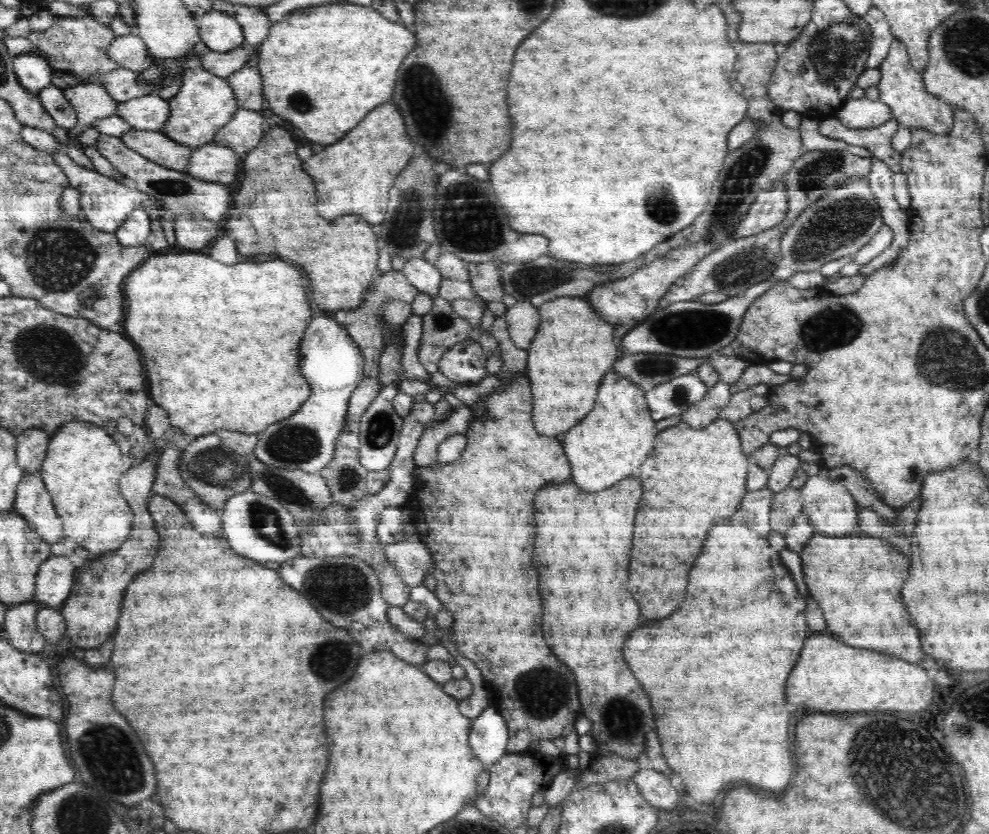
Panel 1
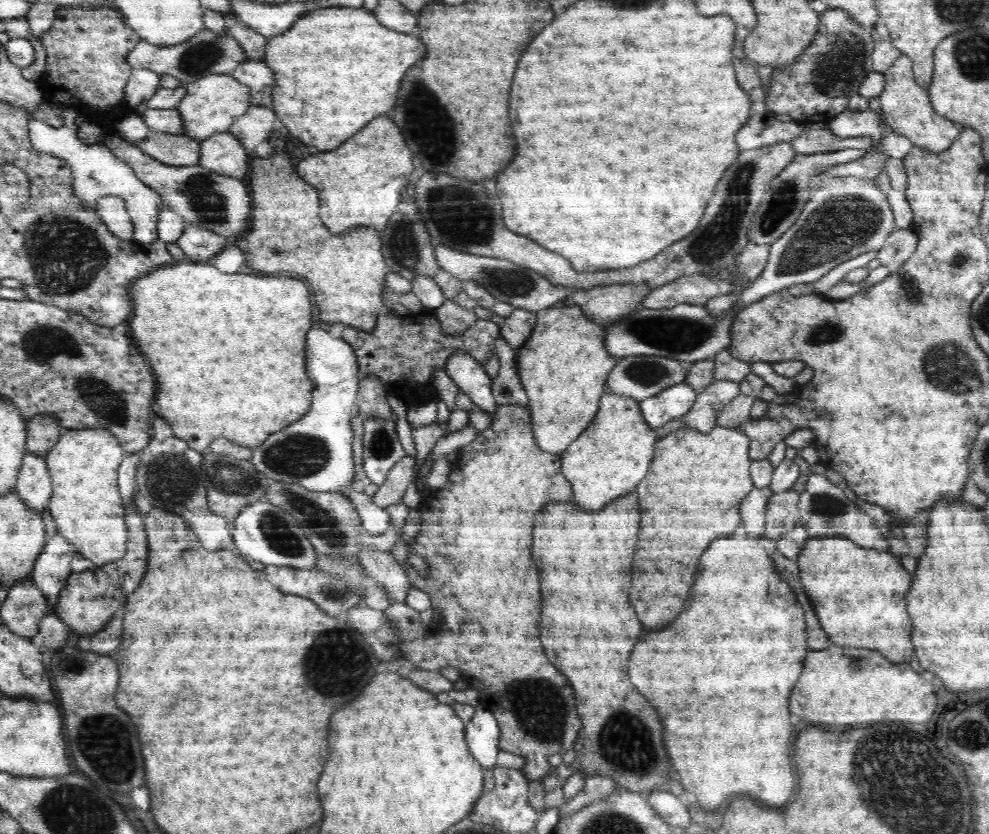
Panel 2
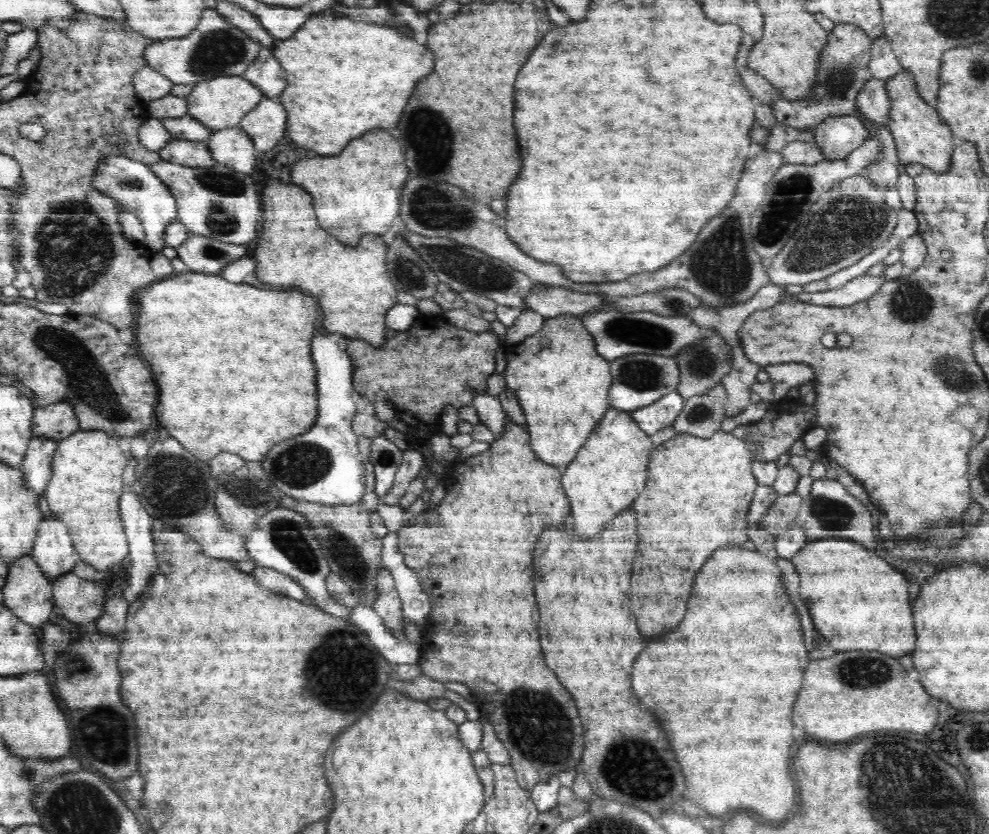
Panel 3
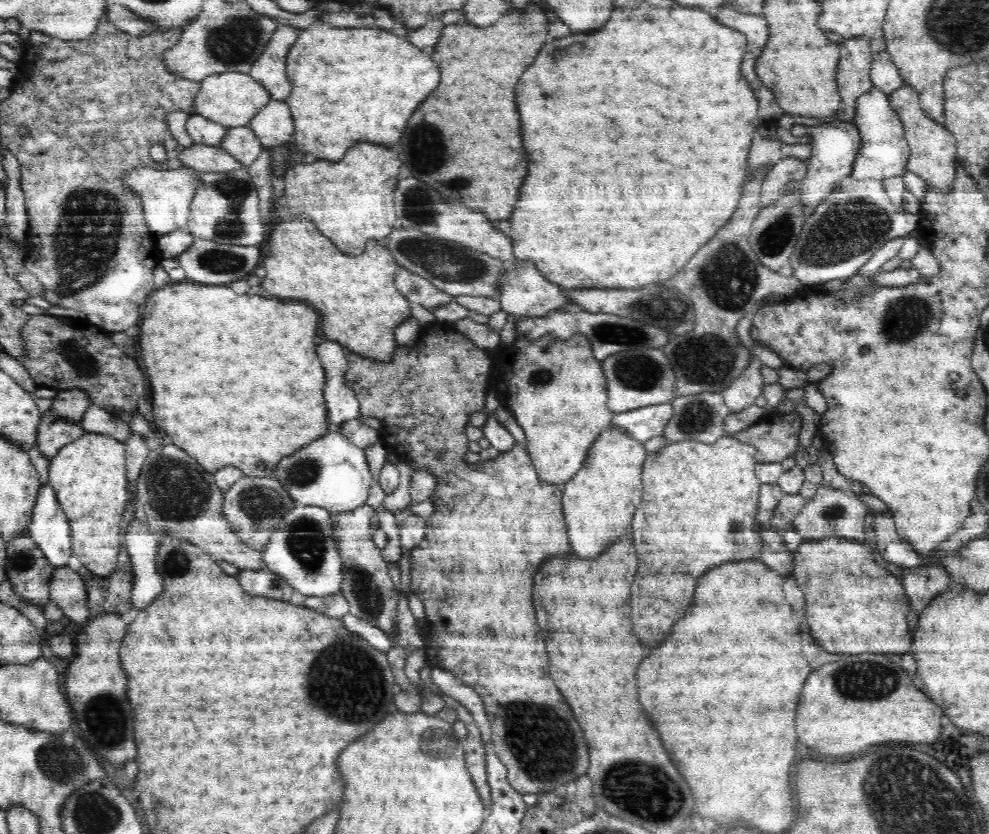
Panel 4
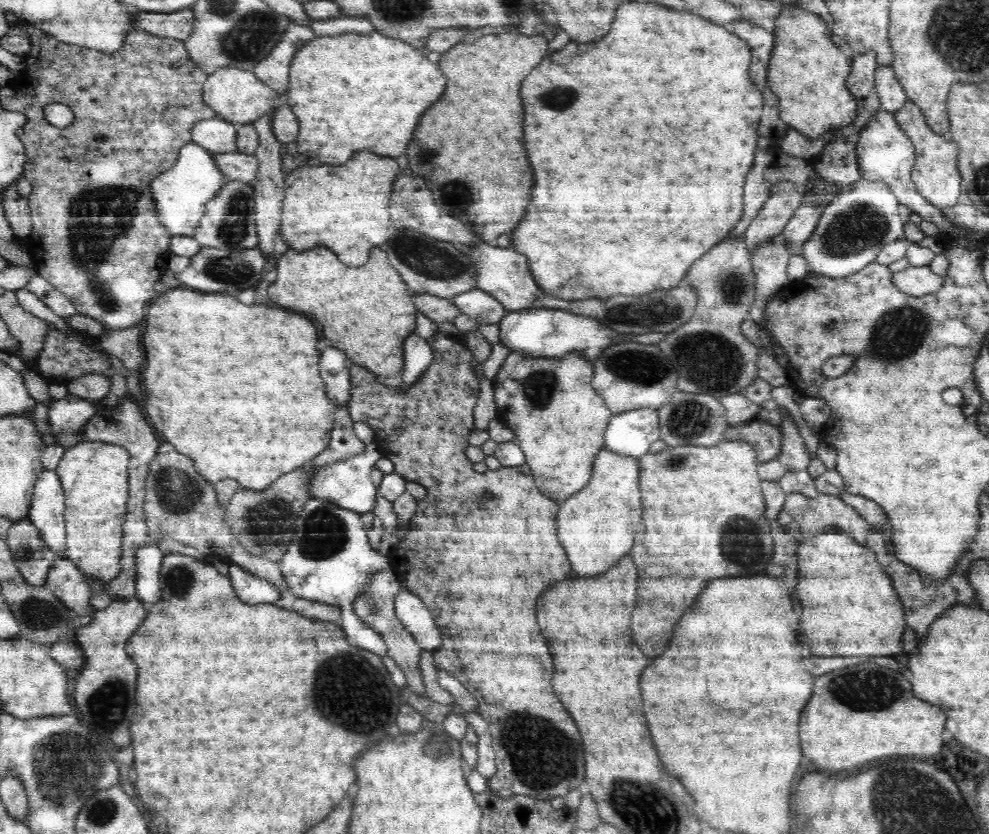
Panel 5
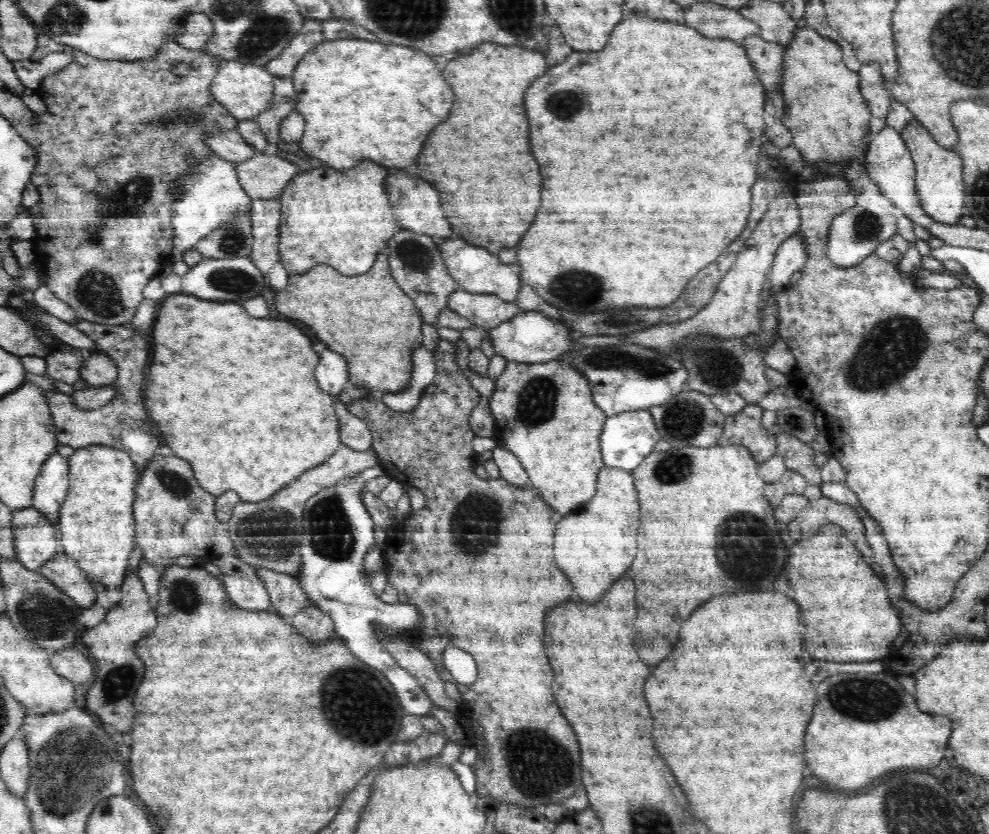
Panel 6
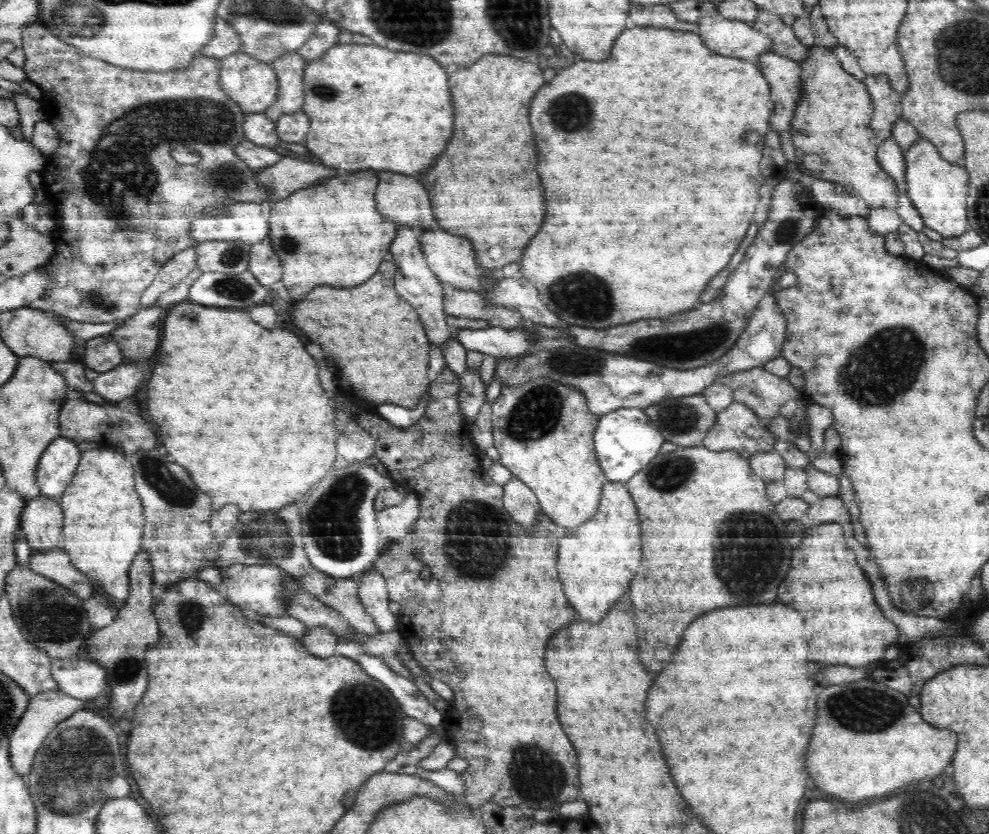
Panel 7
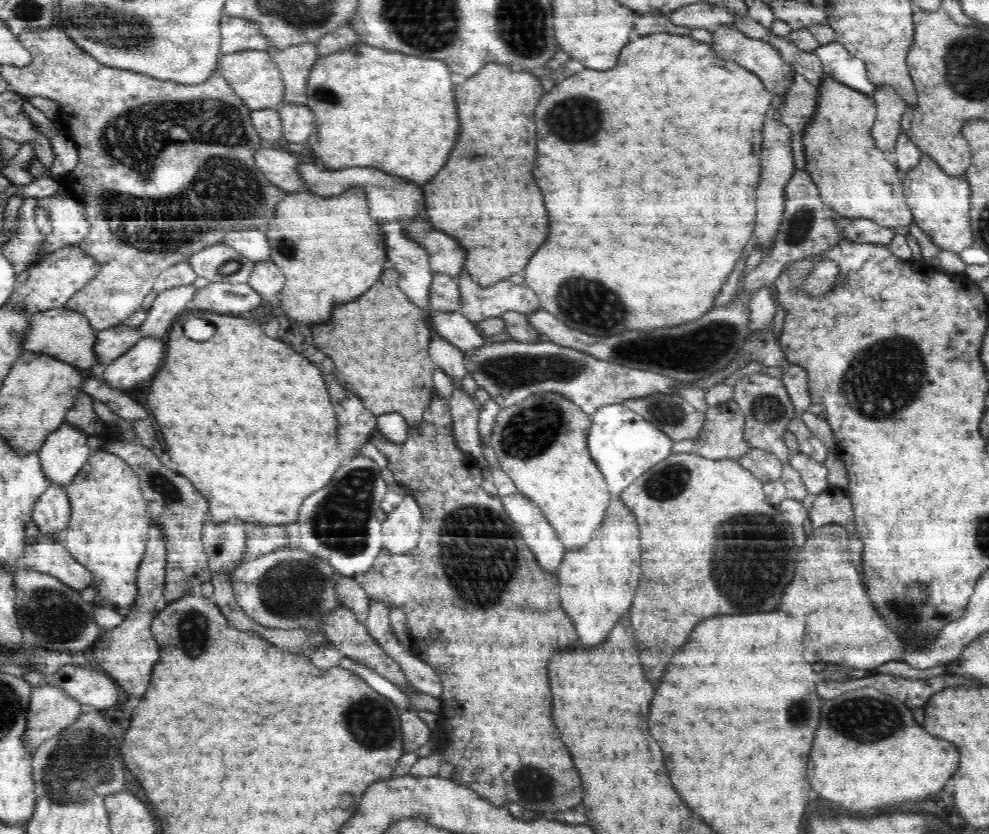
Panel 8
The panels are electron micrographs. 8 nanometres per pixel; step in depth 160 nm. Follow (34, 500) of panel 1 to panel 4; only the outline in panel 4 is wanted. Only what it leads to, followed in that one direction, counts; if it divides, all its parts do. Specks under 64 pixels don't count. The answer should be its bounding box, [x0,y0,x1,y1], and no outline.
[37,410,84,459]

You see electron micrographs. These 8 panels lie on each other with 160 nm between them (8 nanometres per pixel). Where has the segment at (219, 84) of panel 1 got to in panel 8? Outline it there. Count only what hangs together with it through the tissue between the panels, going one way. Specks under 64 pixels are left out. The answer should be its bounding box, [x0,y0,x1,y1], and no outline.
[219,49,285,111]

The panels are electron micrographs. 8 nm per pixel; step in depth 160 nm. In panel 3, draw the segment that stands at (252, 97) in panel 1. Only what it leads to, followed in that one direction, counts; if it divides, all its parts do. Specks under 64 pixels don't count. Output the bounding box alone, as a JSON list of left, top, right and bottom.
[241,46,286,99]

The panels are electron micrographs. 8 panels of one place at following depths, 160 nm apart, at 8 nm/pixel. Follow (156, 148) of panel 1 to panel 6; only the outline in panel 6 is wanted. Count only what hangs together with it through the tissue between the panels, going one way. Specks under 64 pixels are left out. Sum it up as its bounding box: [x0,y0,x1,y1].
[234,151,301,200]

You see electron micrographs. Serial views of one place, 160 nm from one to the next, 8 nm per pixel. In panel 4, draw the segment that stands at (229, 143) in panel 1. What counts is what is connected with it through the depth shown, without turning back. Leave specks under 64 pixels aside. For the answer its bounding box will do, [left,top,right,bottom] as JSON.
[248,100,294,149]

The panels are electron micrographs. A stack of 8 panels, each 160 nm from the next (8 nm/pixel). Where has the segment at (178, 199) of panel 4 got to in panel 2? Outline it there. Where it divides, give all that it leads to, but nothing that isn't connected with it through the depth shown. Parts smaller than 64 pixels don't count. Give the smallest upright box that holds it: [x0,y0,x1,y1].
[28,108,164,246]

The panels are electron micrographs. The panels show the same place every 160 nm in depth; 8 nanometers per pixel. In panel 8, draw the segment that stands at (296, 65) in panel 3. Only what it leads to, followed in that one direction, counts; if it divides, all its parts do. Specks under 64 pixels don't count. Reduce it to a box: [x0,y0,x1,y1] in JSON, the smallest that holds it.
[306,43,460,186]

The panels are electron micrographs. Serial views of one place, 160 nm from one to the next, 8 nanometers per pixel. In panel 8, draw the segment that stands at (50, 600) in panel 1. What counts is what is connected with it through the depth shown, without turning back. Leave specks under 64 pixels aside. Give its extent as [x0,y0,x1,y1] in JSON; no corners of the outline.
[38,423,92,487]

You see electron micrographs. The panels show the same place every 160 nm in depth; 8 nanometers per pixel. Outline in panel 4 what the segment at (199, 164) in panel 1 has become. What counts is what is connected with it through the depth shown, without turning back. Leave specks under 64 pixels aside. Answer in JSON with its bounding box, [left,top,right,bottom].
[220,125,264,168]

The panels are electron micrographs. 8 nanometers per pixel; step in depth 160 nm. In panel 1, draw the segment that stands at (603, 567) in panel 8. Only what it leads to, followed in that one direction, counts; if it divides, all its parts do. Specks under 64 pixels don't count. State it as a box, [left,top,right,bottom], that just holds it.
[561,369,659,492]

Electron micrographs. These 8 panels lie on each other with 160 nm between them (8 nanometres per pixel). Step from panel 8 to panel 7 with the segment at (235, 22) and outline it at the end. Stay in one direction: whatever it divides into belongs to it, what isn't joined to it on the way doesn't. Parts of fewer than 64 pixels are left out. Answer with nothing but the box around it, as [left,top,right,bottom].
[200,17,240,59]

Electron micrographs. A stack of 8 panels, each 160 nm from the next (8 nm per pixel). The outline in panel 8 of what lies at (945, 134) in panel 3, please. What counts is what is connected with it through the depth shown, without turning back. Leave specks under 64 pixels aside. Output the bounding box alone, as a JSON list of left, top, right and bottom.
[902,154,973,253]

